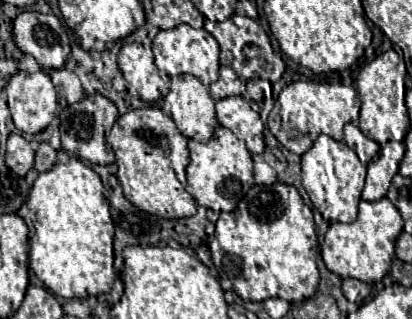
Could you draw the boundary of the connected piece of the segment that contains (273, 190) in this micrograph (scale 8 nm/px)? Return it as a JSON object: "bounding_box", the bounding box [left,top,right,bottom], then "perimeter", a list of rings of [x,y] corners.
{"bounding_box":[210,183,320,303],"perimeter":[[[274,183],[274,185],[254,185],[248,195],[236,205],[230,213],[220,213],[216,221],[214,239],[218,245],[210,245],[212,261],[220,277],[226,277],[232,281],[234,291],[244,301],[264,301],[270,297],[280,297],[290,303],[298,303],[304,299],[310,299],[320,281],[320,273],[316,267],[316,255],[318,255],[318,235],[314,217],[308,205],[304,205],[300,193],[296,187],[286,183]]]}

